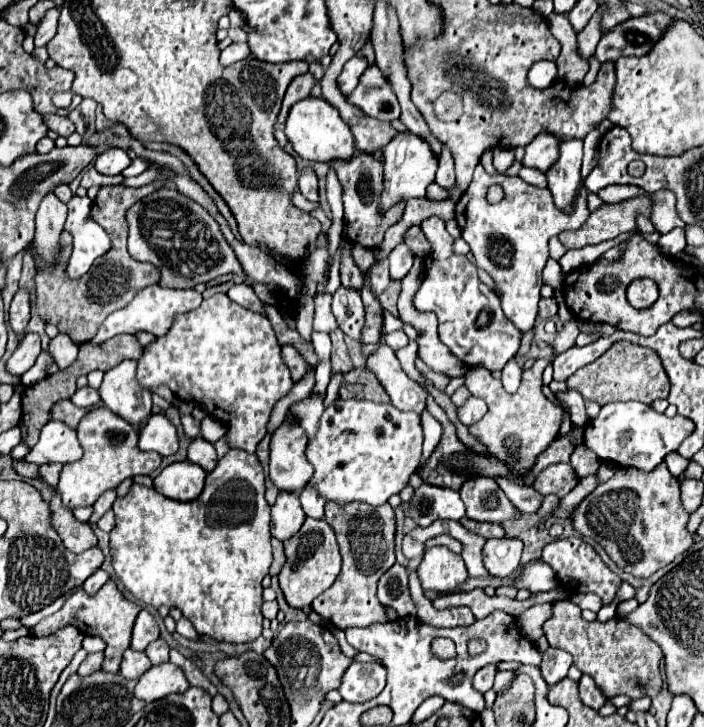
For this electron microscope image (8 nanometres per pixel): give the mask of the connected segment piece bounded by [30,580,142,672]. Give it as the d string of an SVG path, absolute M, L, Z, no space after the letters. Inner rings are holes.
M108 580L108 582L98 590L98 594L94 594L94 596L82 594L82 588L74 590L74 592L70 594L70 598L64 602L64 606L62 606L56 614L52 614L52 616L44 618L42 622L38 622L30 632L36 634L36 636L48 636L48 634L56 632L56 630L62 628L62 626L74 624L80 632L92 634L92 636L100 636L100 638L106 642L106 650L104 650L106 658L104 658L102 670L104 670L104 672L120 672L122 654L124 654L126 648L130 646L132 624L134 624L134 620L136 620L136 616L138 616L140 610L142 610L142 608L140 608L138 604L126 600L126 598L120 594L120 590L116 588L116 582L114 582L114 580Z

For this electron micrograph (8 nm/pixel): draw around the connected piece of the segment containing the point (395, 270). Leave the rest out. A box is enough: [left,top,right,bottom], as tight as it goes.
[388,244,414,280]

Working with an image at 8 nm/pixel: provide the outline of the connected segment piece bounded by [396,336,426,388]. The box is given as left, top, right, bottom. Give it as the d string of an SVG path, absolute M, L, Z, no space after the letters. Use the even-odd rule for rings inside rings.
M416 336L416 340L410 340L408 342L408 346L404 348L404 350L398 350L396 352L396 356L398 356L398 360L400 360L400 364L402 364L402 370L414 380L414 382L418 382L422 388L426 388L426 378L414 368L414 360L416 360L416 350L418 350L418 336Z

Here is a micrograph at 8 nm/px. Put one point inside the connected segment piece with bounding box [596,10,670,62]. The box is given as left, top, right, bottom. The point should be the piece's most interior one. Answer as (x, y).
(634, 37)

